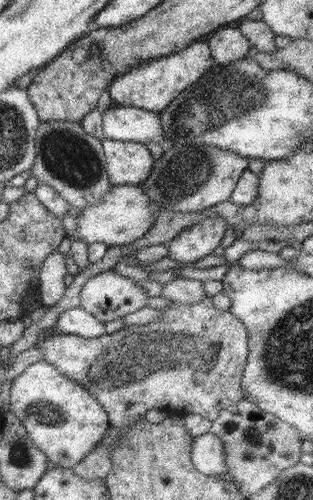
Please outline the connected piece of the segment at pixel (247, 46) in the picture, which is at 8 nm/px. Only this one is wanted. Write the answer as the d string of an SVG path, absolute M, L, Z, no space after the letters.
M237 25L220 27L205 40L210 44L214 62L220 65L248 57L253 47Z

